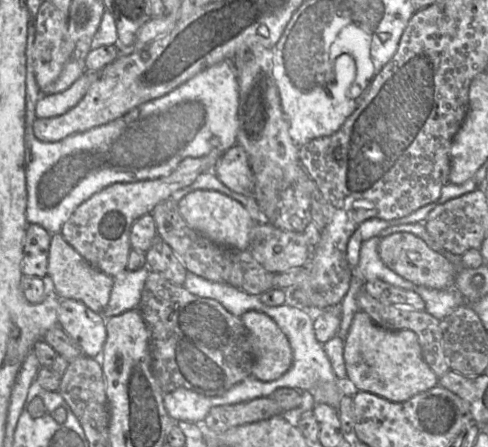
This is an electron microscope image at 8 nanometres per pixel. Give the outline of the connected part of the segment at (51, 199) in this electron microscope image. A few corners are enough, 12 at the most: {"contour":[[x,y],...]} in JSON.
{"contour":[[227,62],[109,123],[25,127],[26,219],[237,144]]}

